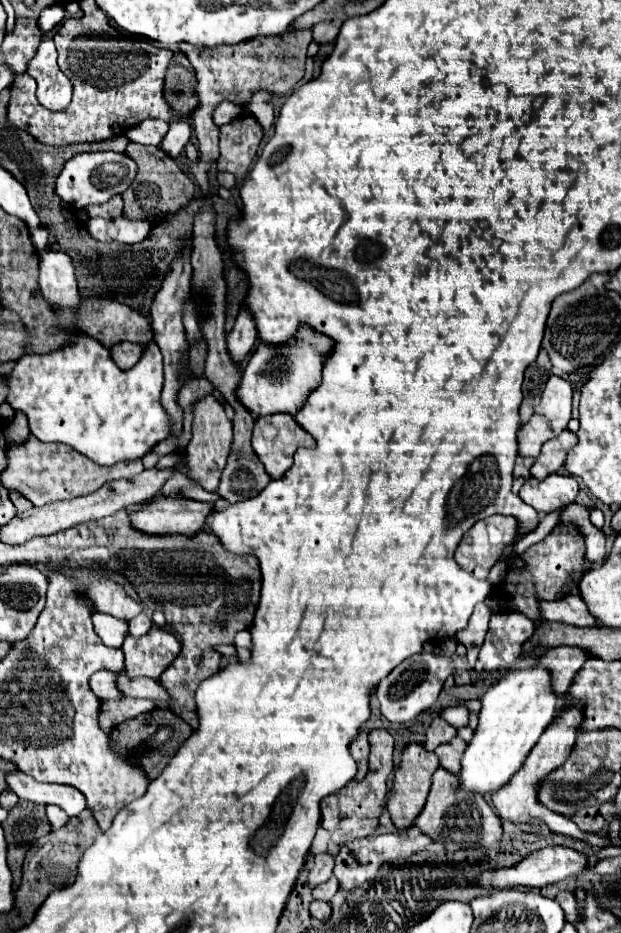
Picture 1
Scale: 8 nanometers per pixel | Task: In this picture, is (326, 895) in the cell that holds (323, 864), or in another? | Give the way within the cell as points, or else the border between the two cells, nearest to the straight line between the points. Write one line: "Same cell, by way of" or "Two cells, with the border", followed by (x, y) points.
Two cells, with the border (313, 889), (316, 886), (318, 886), (318, 884), (327, 882), (333, 875)

